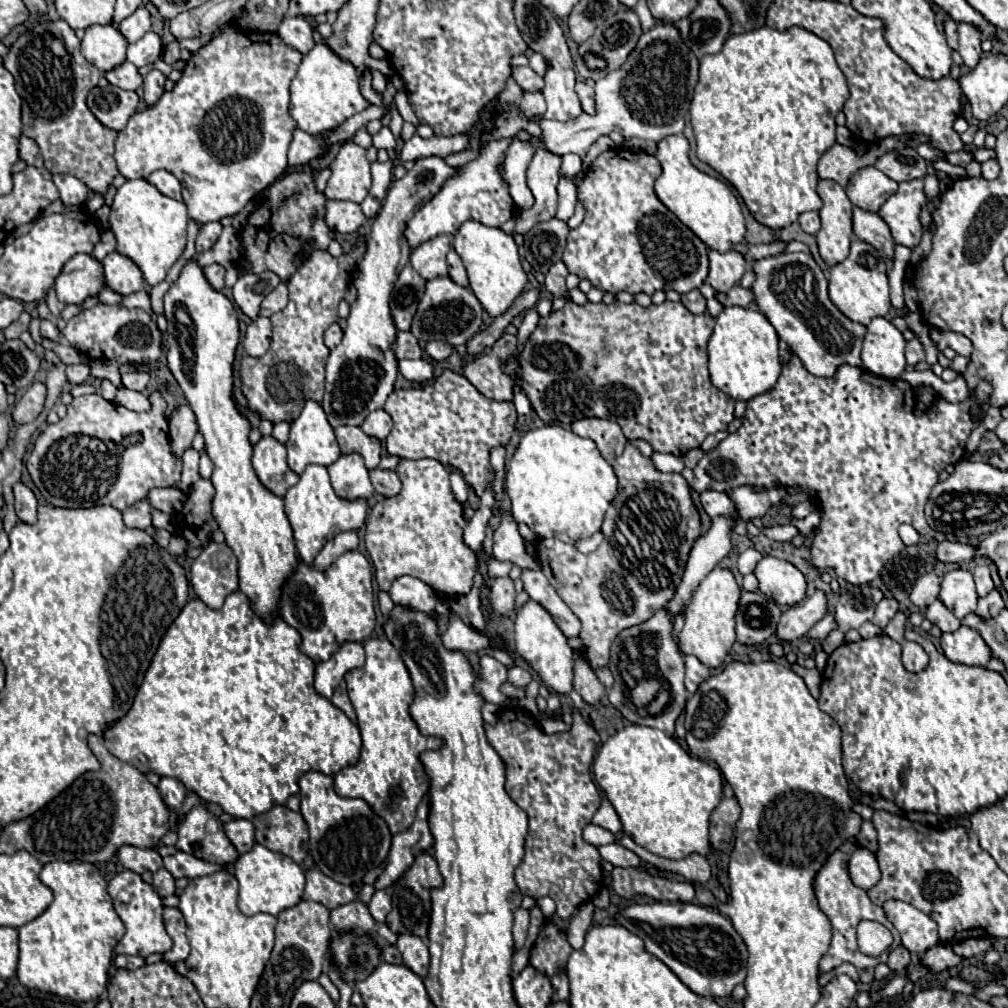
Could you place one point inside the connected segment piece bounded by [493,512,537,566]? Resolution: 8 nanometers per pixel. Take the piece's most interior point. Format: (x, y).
(508, 546)

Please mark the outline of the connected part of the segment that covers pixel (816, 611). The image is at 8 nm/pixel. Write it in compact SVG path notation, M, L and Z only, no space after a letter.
M815 590L815 594L809 596L803 604L791 606L787 612L783 612L777 626L777 636L781 640L799 640L823 616L827 616L827 596L823 590Z

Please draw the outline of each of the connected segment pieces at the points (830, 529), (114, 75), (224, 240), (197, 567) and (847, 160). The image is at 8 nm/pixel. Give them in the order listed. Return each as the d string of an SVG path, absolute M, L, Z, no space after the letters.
M791 354L791 358L783 362L783 372L775 388L747 402L739 430L721 440L711 452L705 452L699 460L693 470L693 490L705 492L709 488L731 492L739 486L751 486L755 490L783 486L813 494L819 502L821 524L811 544L811 564L819 570L831 568L839 578L851 584L869 584L879 576L881 568L905 548L897 532L901 524L911 524L921 536L929 532L923 512L929 494L939 482L939 472L963 458L965 442L977 426L977 422L971 420L969 408L981 406L983 416L989 408L989 394L991 386L981 382L973 398L959 404L937 398L923 416L915 416L915 390L909 382L901 378L881 380L849 364L839 366L831 378L817 378Z
M123 62L123 64L107 70L103 76L109 84L113 84L117 88L123 88L123 90L137 90L143 84L143 78L141 78L139 70L129 62Z
M225 226L217 244L213 248L209 248L207 252L199 254L199 264L209 266L215 262L215 264L221 264L225 268L231 268L239 262L239 258L241 258L239 234L231 226Z
M209 544L191 564L189 582L197 598L219 610L225 598L237 590L237 558L223 544Z
M833 144L821 158L819 158L819 166L817 166L817 174L819 178L829 178L835 180L837 184L845 186L849 176L853 172L857 172L863 166L873 164L883 152L879 150L879 144L871 146L869 152L861 158L855 154L853 148L843 146L843 144Z

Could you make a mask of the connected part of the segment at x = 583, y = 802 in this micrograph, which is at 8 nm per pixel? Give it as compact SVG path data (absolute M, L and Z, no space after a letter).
M505 708L495 726L485 726L489 744L497 750L501 760L507 766L507 794L511 800L521 806L529 816L529 836L525 840L525 856L515 870L515 882L525 896L543 898L549 896L557 904L557 914L561 918L571 918L581 904L589 902L603 886L603 868L601 856L595 846L583 840L583 828L591 822L593 814L601 804L601 794L591 778L593 756L601 744L597 732L591 724L587 724L579 712L573 714L573 726L561 734L545 734L537 728L533 716L525 714L525 710Z

